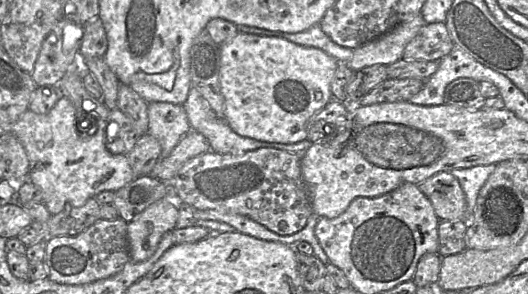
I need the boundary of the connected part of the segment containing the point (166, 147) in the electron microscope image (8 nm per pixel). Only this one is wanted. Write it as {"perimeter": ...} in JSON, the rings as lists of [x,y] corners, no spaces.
{"perimeter":[[[169,102],[148,103],[148,132],[161,145],[161,157],[167,157],[181,138],[191,130],[183,105]]]}

